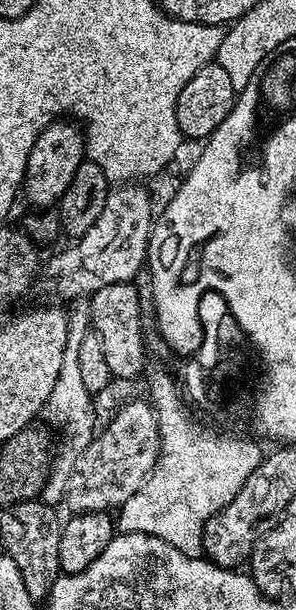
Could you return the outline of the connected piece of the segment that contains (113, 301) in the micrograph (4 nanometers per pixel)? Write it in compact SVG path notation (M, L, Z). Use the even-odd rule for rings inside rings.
M133 282L107 284L107 288L99 288L87 299L88 325L99 336L99 344L103 344L103 360L107 360L113 377L126 380L132 380L136 374L138 377L147 361L145 334L141 331L141 298L135 287Z

